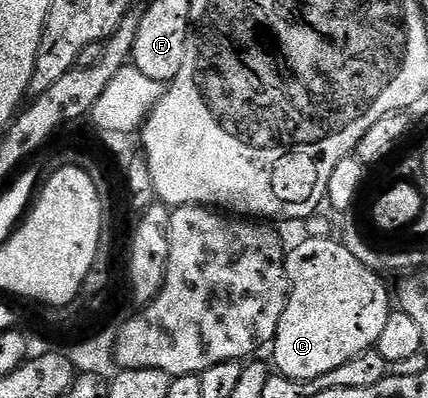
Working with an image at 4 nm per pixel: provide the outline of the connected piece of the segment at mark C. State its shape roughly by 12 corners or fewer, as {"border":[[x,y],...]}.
{"border":[[342,240],[286,254],[278,376],[317,379],[378,346],[392,294]]}

